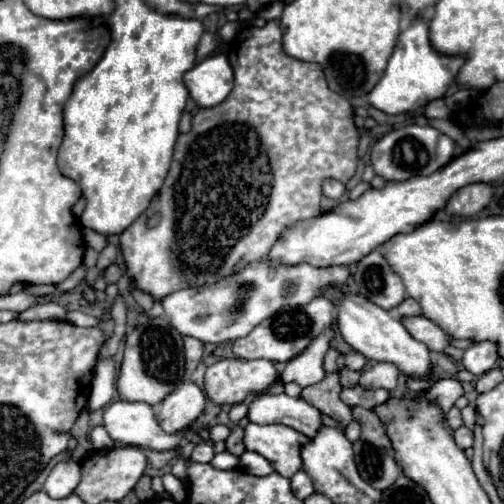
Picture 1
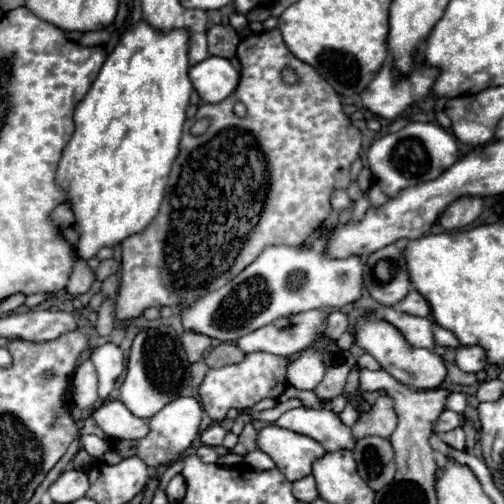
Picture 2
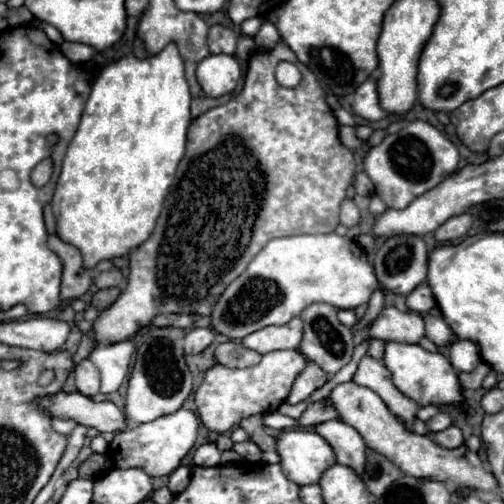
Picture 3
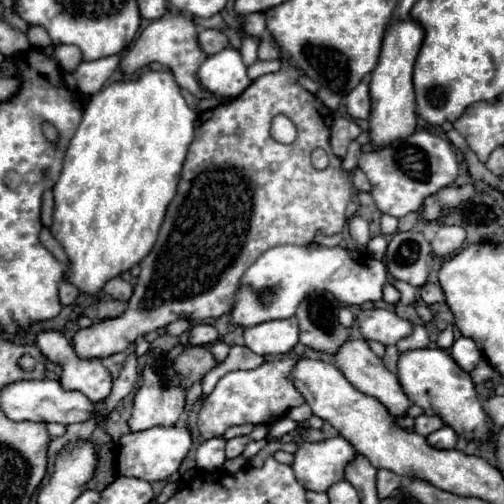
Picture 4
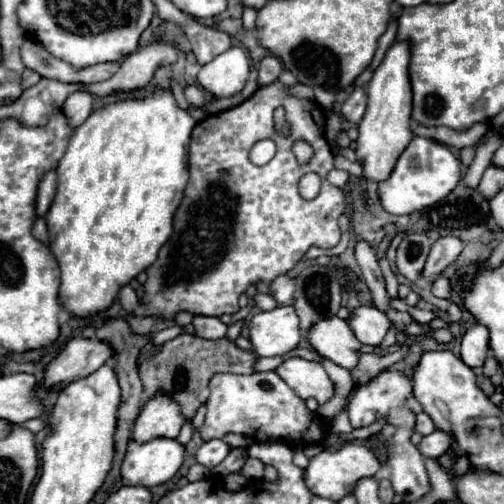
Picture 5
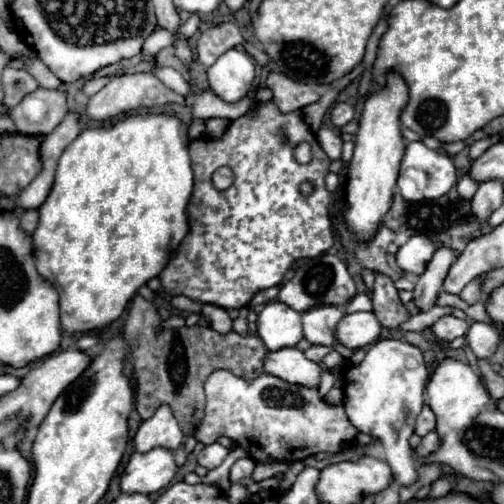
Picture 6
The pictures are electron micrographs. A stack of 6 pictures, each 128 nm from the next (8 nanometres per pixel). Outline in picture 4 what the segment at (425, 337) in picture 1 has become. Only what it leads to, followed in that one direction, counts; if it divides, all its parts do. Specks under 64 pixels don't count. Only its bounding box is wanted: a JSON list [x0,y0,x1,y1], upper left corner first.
[356,308,412,344]

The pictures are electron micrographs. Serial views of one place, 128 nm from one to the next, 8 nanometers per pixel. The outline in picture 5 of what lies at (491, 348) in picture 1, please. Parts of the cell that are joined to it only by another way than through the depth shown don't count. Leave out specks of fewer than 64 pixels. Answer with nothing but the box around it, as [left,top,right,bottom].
[462,324,490,366]

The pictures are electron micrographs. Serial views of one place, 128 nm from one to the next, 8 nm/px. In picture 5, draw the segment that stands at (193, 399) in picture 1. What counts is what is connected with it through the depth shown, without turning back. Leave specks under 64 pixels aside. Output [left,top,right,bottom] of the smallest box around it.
[122,438,184,488]

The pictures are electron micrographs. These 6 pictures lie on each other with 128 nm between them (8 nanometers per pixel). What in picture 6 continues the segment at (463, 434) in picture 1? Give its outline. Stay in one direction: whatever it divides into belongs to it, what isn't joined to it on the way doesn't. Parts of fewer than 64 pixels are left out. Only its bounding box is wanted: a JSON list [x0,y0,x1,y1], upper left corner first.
[416,432,440,458]

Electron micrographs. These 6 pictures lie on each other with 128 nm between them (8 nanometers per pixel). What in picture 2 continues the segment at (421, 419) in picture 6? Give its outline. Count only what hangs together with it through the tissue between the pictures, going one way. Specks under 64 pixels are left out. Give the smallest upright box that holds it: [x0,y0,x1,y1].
[434,410,460,434]

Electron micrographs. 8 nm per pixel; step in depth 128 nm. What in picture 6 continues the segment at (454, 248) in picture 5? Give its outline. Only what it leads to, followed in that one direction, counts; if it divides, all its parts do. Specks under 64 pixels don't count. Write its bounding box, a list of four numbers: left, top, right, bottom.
[414,246,456,312]

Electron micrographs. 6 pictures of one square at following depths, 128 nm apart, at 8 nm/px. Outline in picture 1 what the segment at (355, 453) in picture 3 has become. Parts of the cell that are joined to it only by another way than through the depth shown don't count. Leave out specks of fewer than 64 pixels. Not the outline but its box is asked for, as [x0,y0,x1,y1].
[248,392,324,438]

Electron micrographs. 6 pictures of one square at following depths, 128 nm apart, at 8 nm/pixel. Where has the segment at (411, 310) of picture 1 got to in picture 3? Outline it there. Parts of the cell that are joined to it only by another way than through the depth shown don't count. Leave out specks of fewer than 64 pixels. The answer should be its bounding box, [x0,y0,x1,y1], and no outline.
[406,282,436,314]

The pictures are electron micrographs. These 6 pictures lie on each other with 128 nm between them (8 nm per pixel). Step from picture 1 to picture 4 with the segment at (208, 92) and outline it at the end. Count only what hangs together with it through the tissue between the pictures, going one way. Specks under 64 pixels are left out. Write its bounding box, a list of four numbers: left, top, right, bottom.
[198,48,252,98]

